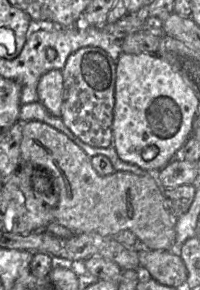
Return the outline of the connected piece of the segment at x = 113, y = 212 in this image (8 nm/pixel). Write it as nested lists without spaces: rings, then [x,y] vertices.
[[[38,121],[23,123],[20,151],[21,166],[41,170],[51,181],[52,195],[57,198],[57,205],[53,209],[54,223],[67,228],[74,235],[114,237],[122,231],[130,231],[139,243],[151,251],[169,251],[174,245],[175,220],[166,208],[163,188],[156,174],[139,176],[115,171],[101,176],[82,149],[59,131]]]

